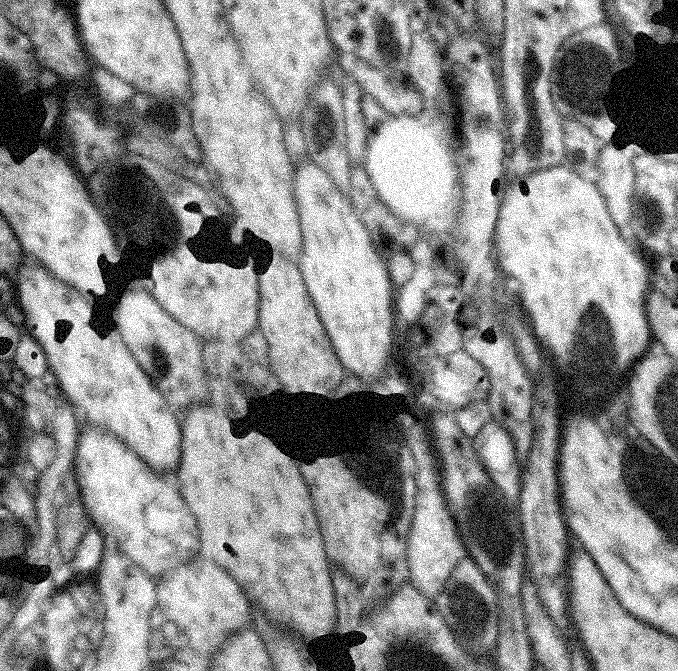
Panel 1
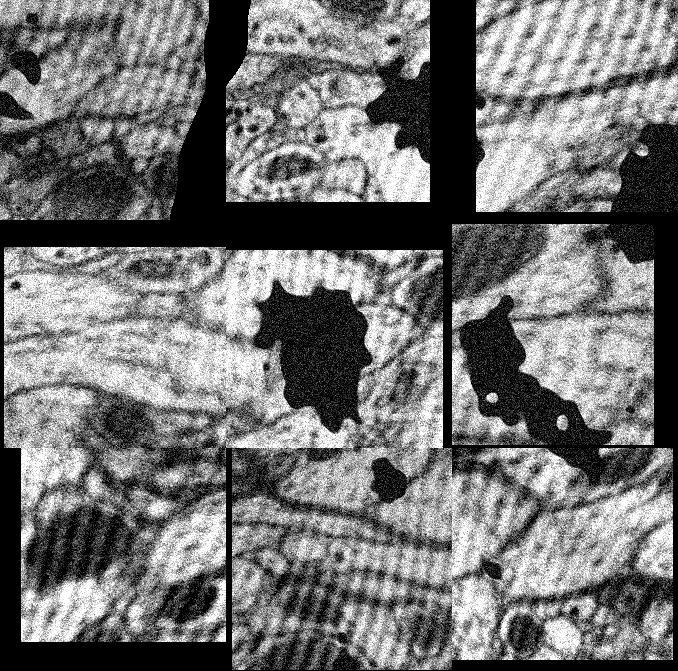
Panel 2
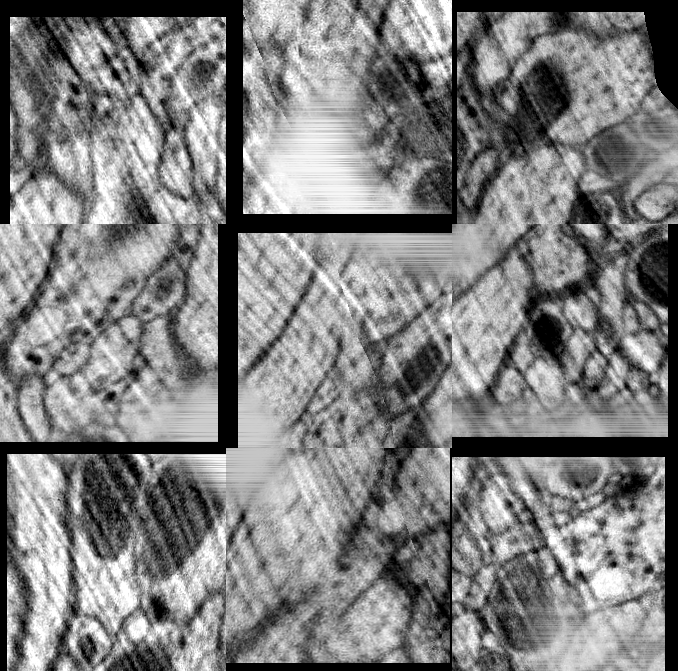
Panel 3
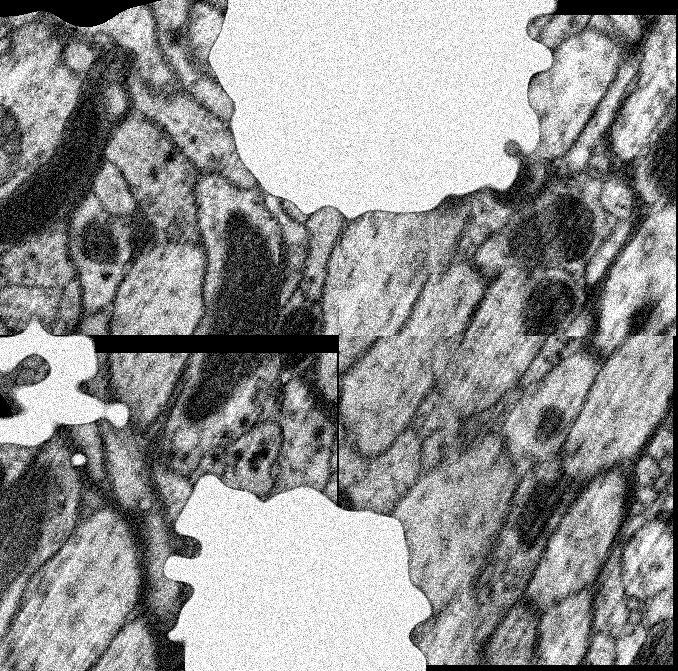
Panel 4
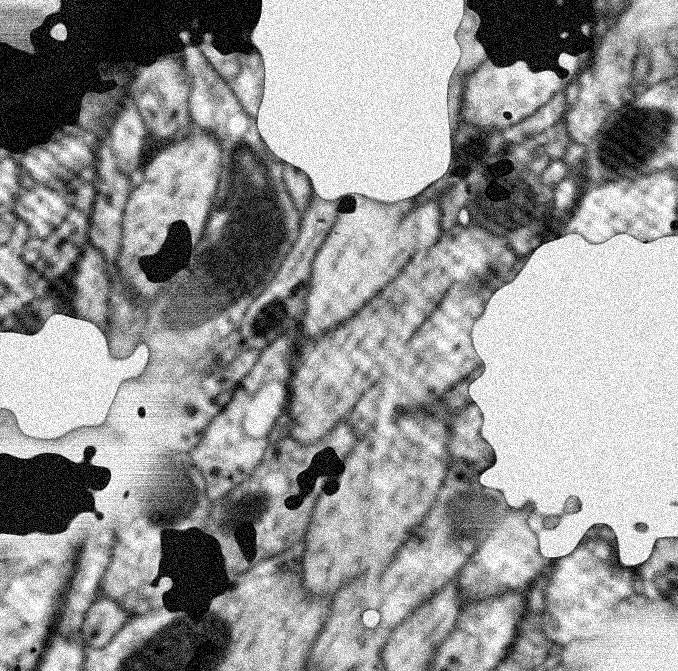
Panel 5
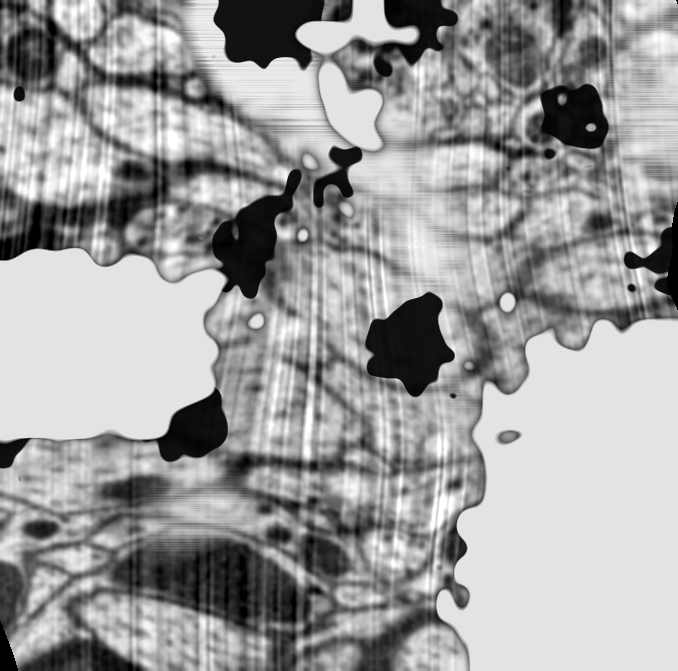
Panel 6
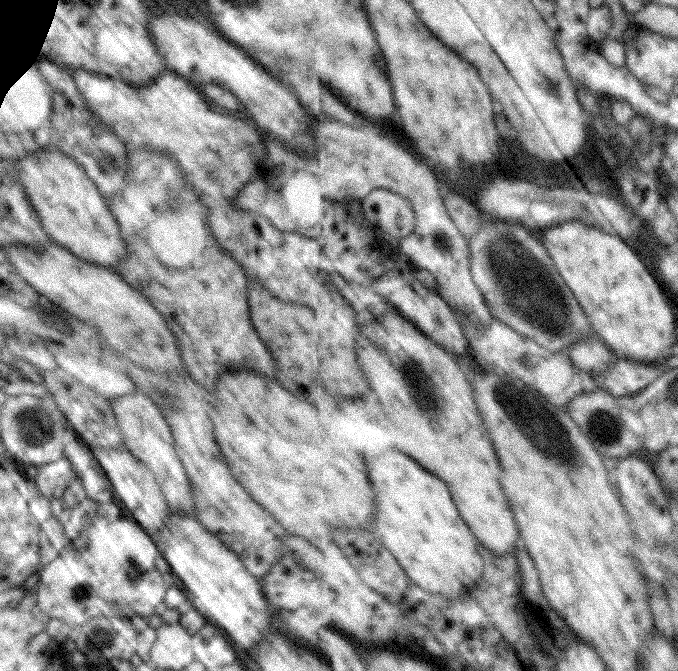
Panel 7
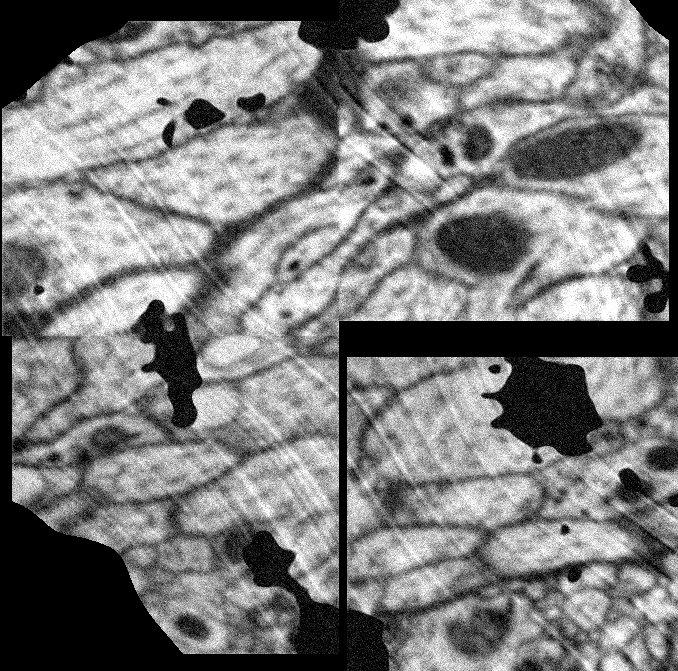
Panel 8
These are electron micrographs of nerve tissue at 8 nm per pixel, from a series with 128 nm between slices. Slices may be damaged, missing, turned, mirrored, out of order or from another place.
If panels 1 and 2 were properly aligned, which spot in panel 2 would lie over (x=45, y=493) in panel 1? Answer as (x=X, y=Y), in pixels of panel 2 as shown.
(x=39, y=163)

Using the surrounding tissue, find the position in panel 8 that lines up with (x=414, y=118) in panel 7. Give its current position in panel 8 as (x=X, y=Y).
(x=205, y=214)

